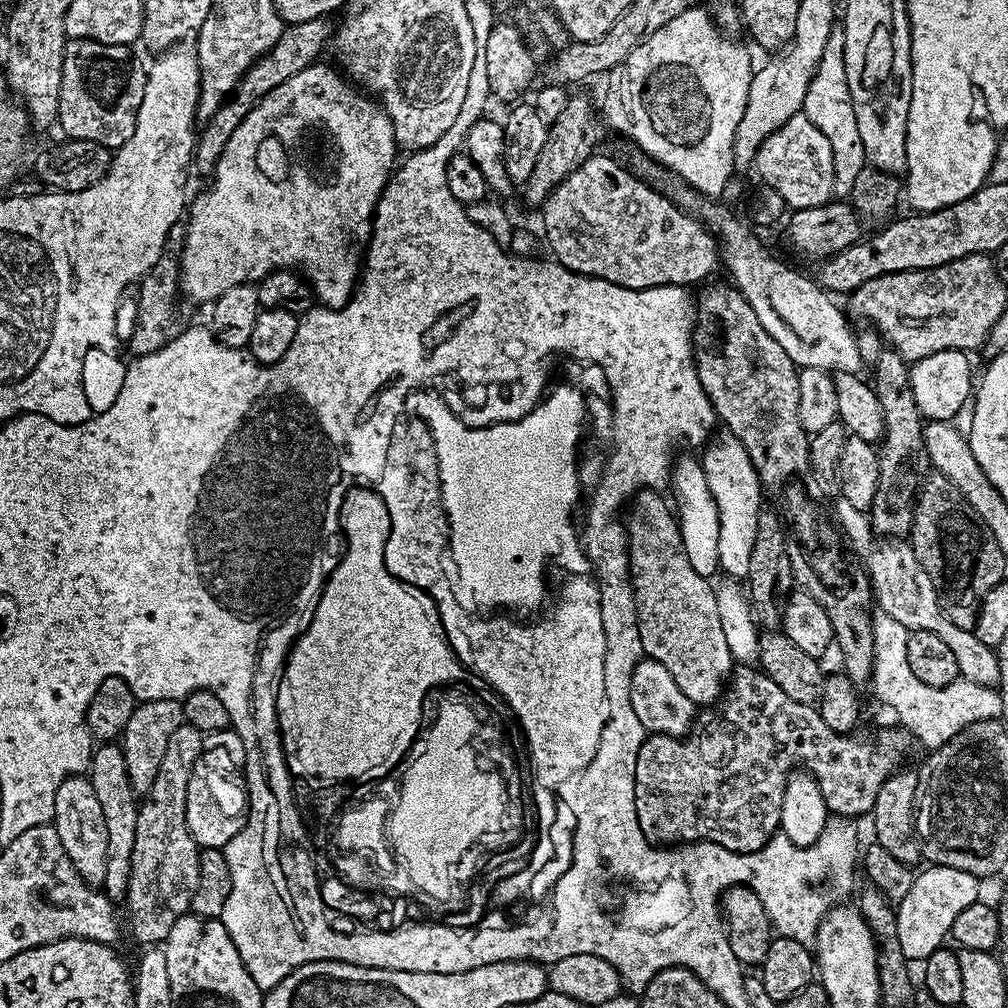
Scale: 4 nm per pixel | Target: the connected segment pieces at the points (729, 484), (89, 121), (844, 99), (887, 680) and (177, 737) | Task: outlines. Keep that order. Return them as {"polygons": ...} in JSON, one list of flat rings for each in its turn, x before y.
{"polygons":[[[724,430,721,433,721,436,713,435,707,441,703,449,705,452,704,456,702,455,702,465,709,492,717,503,718,518,721,522,718,537,719,571,728,578,744,578,748,574,750,550,753,549,755,534,758,533,762,489,746,446,733,432]],[[69,39,62,58,62,90,58,102,58,128,65,132,63,135,67,139,98,142,115,150,128,141,130,134,134,134,148,73,145,65,140,65,132,57,132,51,133,49,126,44]],[[833,27,830,38,826,42,826,50,822,54,822,58,818,62,818,70,814,74,814,78,810,82,810,86,806,90,806,102,802,109,803,115,810,118,810,122,814,122,814,126,818,126,818,130,822,130,822,134,826,134,826,138,830,138,830,146,834,150,834,178,836,179,835,195,840,198,851,197,852,187,854,186,854,178,858,178,858,170,862,170,866,167,866,161,864,159,864,151,862,150,862,138,858,138,858,122,854,122,854,106,852,105,852,99,850,98,850,86,846,82,846,62,844,61,844,30,843,27]],[[877,611,872,618,874,630,874,666,870,688,888,708,896,711,901,725,912,733,917,741,925,744,925,749,941,748,950,738,954,738,966,726,979,720,1000,720,1002,698,995,687,963,678,950,682,945,688,926,686,910,670,906,662,906,642,910,629,902,626,884,611]],[[187,722,181,724,174,734,170,734,162,766,158,766,158,778,154,778,154,786,140,804,126,905,132,936,142,946,163,942,174,922,185,916,192,906,194,890,198,886,200,848,186,822,186,786,190,786,190,774,194,766,201,763,203,752,202,733]]]}

